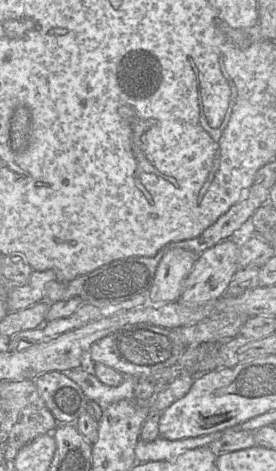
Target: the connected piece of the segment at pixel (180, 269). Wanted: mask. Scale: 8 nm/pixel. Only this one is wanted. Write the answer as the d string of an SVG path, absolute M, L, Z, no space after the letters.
M182 248L168 251L160 260L152 285L148 291L148 304L177 301L183 280L193 269L198 255Z

